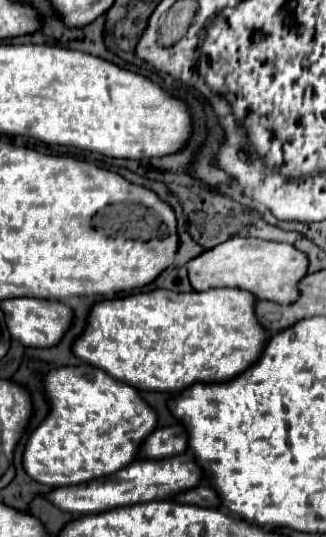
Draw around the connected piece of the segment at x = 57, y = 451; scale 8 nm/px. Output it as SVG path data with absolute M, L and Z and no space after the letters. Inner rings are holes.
M92 365L54 369L50 375L46 375L44 383L52 411L46 421L34 429L24 451L24 469L32 479L48 487L80 485L112 475L114 471L120 471L138 461L142 443L158 425L158 413L140 397L134 387L110 377L106 371Z

